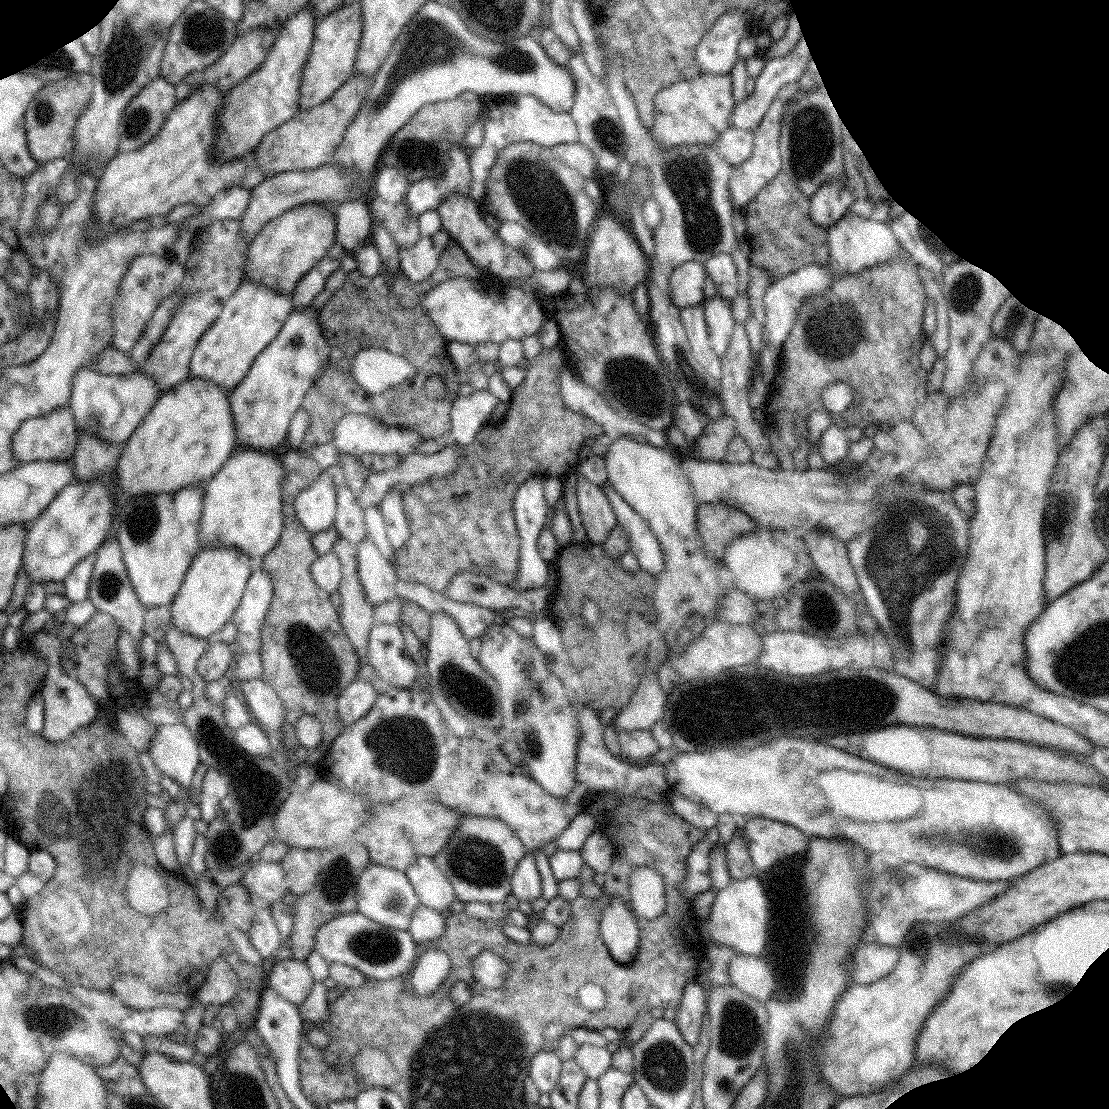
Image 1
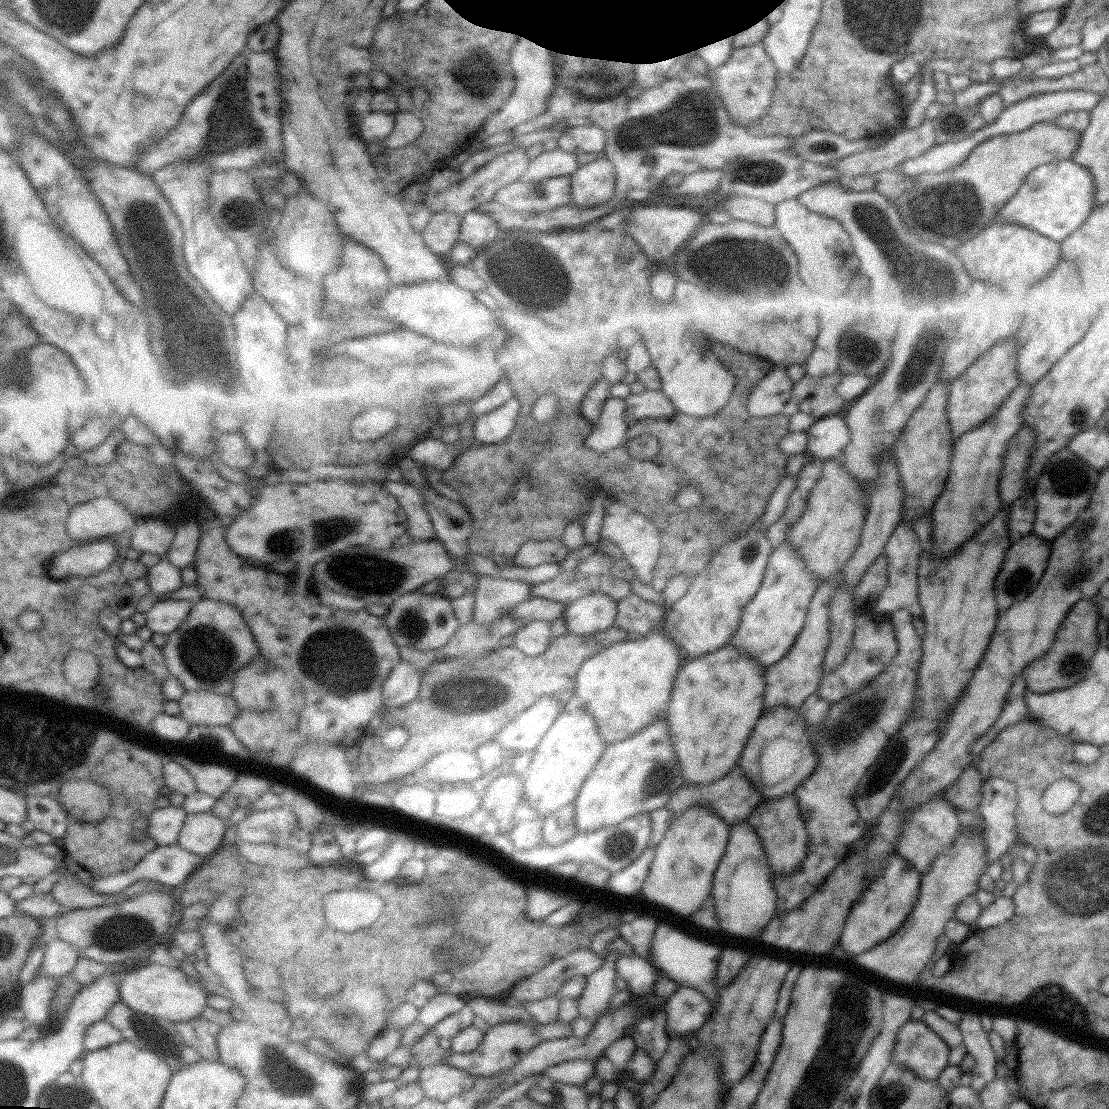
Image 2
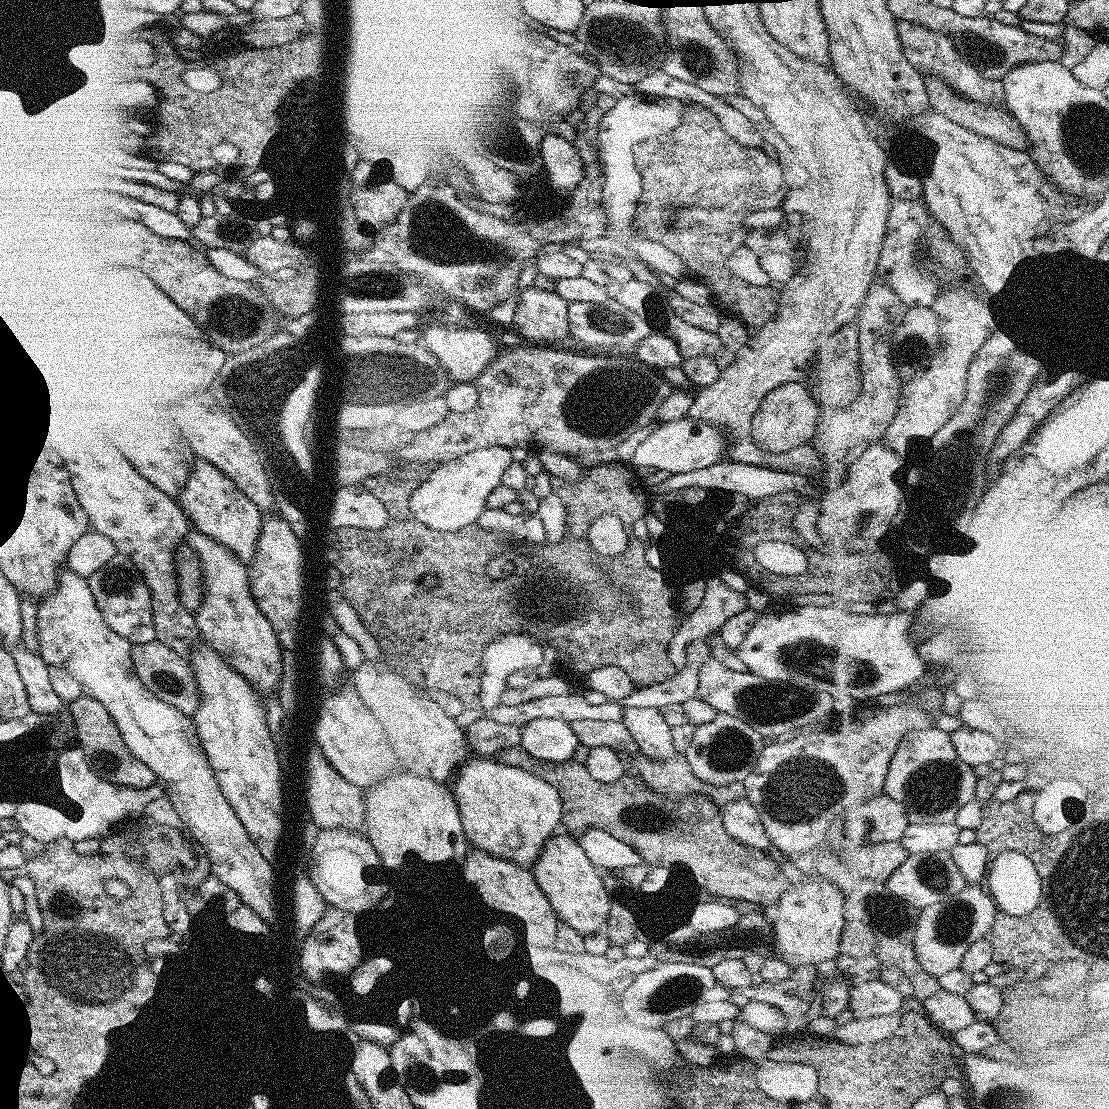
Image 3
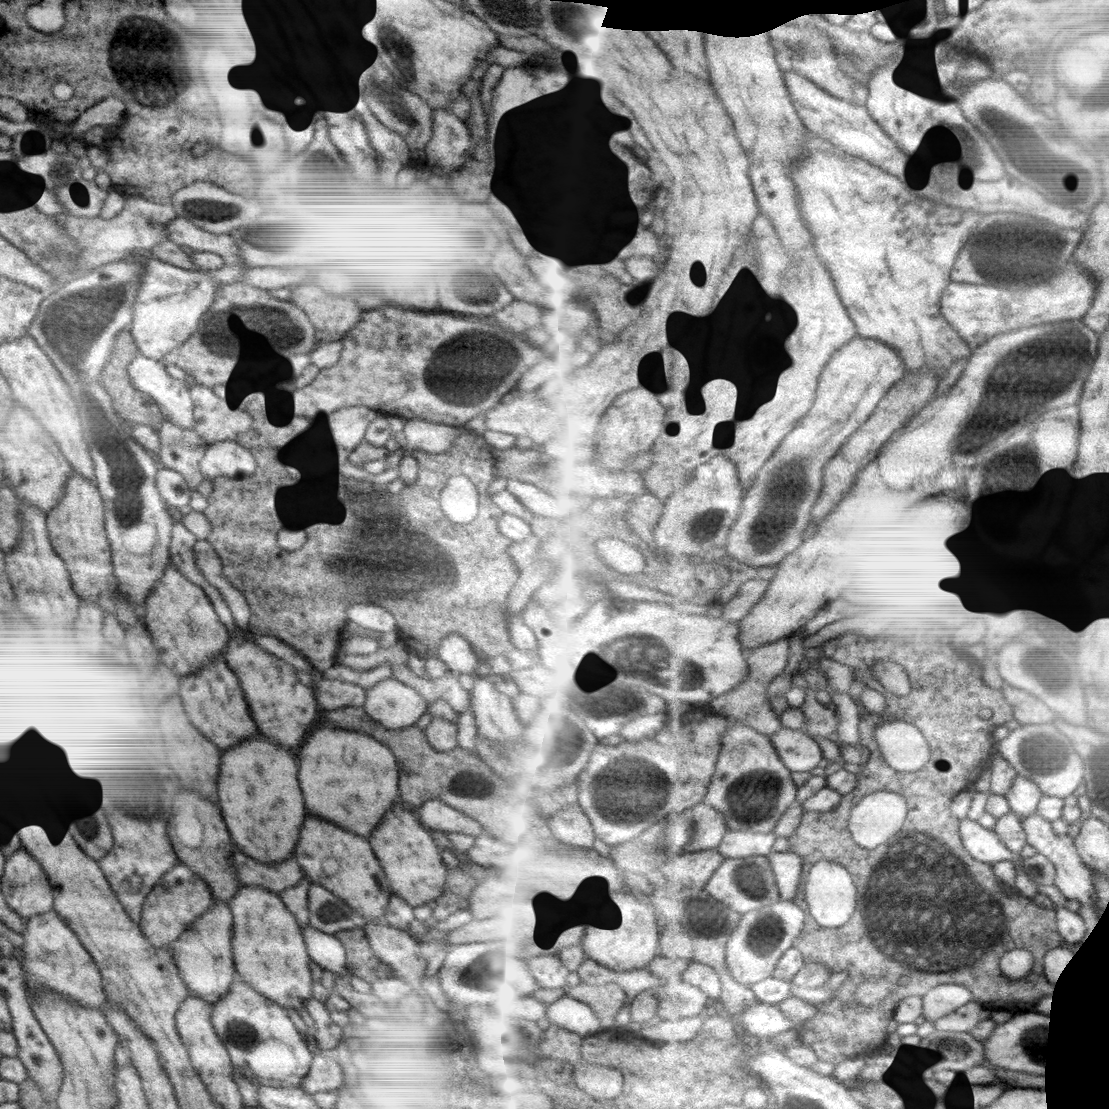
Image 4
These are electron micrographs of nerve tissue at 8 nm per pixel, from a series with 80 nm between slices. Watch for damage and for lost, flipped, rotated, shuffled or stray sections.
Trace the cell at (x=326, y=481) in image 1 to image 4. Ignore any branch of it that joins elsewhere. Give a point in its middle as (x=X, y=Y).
(x=392, y=705)

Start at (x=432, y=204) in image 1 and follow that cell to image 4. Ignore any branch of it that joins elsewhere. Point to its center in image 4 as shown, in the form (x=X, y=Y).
(x=148, y=376)

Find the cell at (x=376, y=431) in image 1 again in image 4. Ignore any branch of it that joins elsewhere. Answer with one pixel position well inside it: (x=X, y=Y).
(x=364, y=616)

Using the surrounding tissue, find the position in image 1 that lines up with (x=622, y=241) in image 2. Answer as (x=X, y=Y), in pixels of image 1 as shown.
(x=616, y=289)

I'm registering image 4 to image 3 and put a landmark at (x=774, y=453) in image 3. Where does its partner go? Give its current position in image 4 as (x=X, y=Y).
(x=621, y=450)

